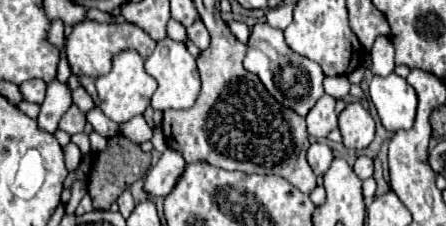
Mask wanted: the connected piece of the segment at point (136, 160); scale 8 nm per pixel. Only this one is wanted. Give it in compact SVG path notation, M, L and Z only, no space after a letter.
M121 134L109 138L107 148L97 154L93 170L91 170L89 180L87 180L87 194L93 200L93 208L107 210L125 188L129 188L133 182L137 182L149 170L149 164L151 164L151 154L143 152L139 148L139 144L133 144L131 140L127 140Z

